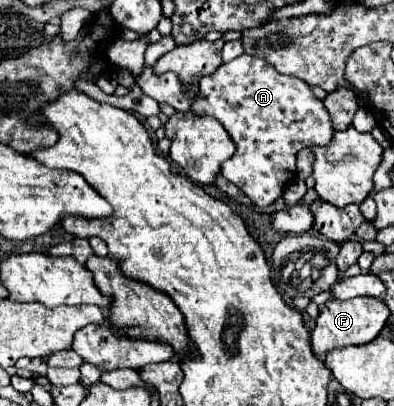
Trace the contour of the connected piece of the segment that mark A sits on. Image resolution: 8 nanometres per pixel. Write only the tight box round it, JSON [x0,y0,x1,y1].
[192,55,332,207]

